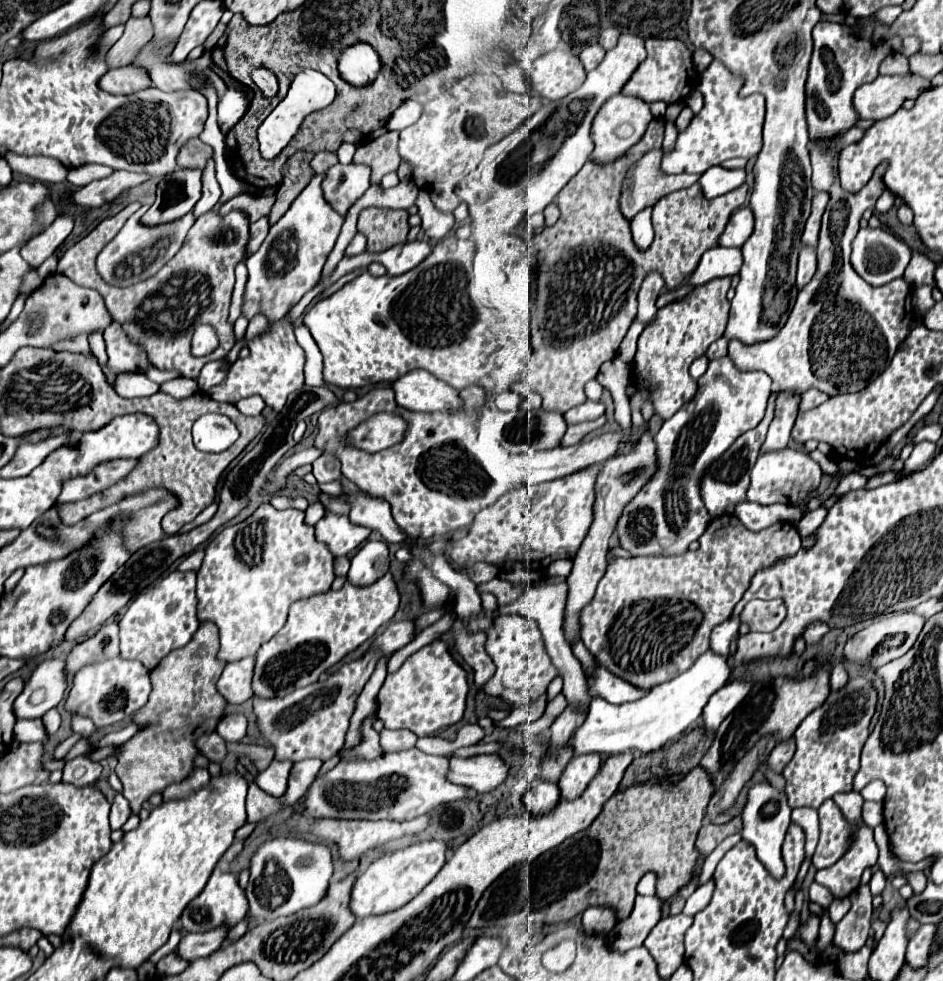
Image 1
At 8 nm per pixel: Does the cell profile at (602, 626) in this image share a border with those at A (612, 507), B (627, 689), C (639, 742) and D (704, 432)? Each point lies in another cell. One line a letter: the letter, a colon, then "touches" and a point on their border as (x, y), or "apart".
A: touches (591, 599)
B: touches (623, 678)
C: touches (683, 671)
D: touches (661, 554)

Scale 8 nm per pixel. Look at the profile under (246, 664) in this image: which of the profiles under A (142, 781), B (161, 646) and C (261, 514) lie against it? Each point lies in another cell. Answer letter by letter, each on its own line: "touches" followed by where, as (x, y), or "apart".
A: touches (217, 687)
B: apart
C: touches (240, 658)

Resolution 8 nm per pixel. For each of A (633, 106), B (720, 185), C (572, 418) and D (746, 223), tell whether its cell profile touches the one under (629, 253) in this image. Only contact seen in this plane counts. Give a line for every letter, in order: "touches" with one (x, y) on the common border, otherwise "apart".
A: touches (624, 154)
B: touches (716, 196)
C: touches (574, 406)
D: touches (727, 223)

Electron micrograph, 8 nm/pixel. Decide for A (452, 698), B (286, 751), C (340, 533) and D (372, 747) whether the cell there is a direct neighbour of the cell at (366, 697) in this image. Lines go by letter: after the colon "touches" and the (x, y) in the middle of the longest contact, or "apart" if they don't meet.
A: touches (378, 692)
B: touches (357, 699)
C: apart
D: touches (359, 734)

